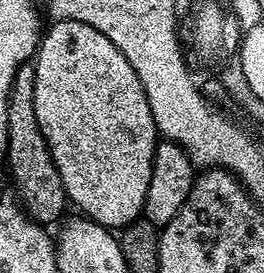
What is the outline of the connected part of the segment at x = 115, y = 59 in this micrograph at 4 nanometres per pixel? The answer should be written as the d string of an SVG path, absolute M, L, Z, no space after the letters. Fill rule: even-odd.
M58 20L50 23L44 29L41 43L35 53L35 118L39 118L39 130L43 130L43 138L47 138L47 146L51 150L51 158L55 158L55 166L59 170L59 178L63 178L65 195L68 203L73 204L78 213L84 214L96 224L110 230L124 229L125 225L132 224L145 211L145 199L147 198L147 182L151 182L151 166L153 165L153 152L159 143L159 133L155 122L151 118L151 106L147 102L147 94L139 82L139 74L131 70L131 62L123 58L121 51L107 38L107 34L99 34L95 26L87 26L83 22L74 20Z

